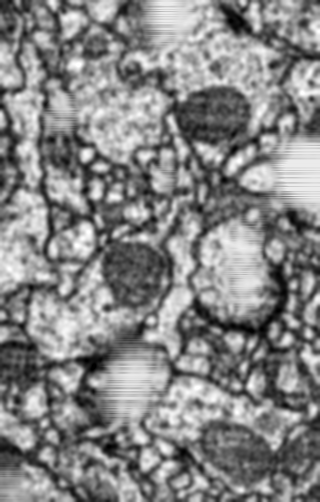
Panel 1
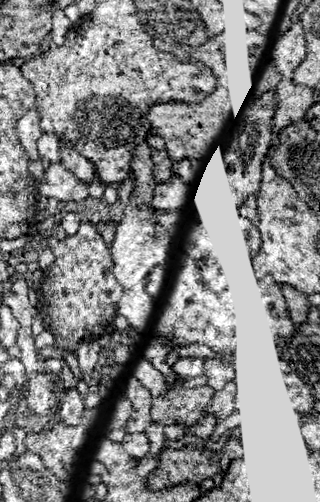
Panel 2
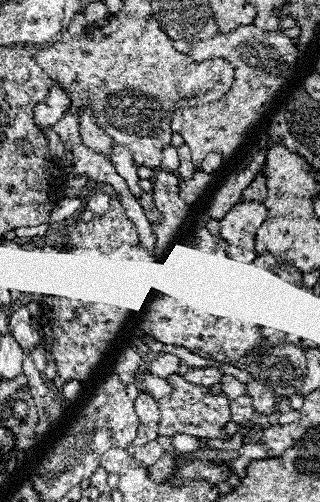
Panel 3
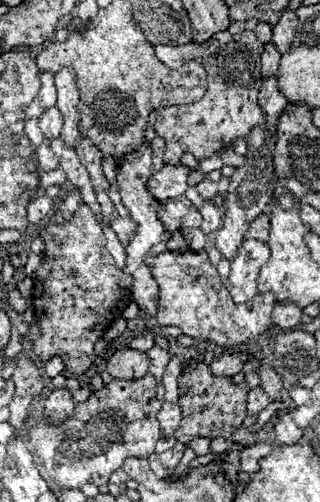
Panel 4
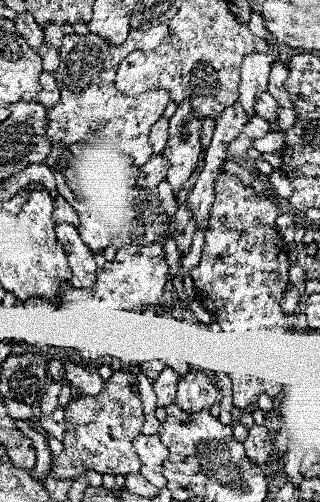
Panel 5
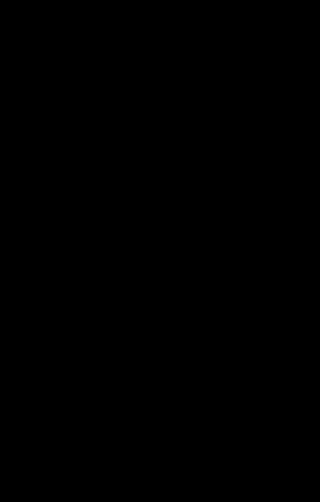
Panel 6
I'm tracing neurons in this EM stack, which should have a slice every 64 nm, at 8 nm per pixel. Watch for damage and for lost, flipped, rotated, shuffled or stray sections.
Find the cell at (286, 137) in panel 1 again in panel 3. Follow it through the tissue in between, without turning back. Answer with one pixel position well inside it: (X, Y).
(44, 116)

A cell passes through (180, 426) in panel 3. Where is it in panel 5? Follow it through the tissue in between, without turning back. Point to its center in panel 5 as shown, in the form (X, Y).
(98, 432)

